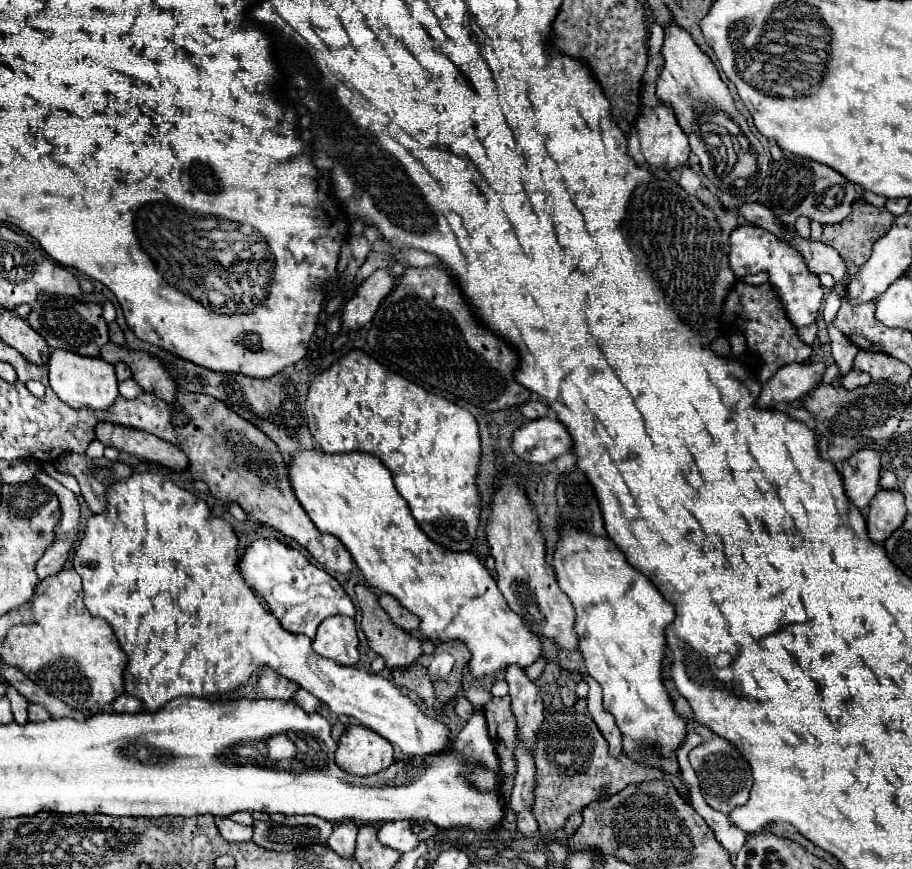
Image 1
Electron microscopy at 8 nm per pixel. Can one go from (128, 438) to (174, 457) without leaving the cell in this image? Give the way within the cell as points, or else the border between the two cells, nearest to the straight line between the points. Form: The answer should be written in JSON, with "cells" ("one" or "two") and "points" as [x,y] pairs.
{"cells":"one","points":[[132,443]]}

